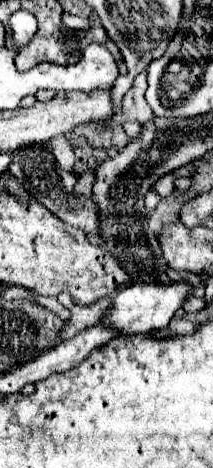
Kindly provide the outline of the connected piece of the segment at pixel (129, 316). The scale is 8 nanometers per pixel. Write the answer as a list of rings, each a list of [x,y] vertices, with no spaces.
[[[134,280],[132,286],[114,294],[112,308],[106,312],[102,324],[120,330],[122,336],[150,334],[152,330],[168,326],[174,312],[182,306],[182,302],[188,294],[192,294],[192,282],[190,280],[178,280],[178,282],[170,280],[166,284],[150,284],[144,280]]]

